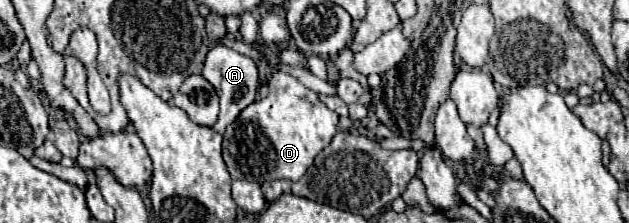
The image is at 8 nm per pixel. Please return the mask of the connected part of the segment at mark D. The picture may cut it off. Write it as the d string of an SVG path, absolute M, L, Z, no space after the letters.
M273 72L269 78L269 94L263 100L255 100L249 104L241 116L225 130L223 134L223 158L229 168L229 174L233 180L253 180L253 182L265 182L265 180L277 180L287 178L297 182L307 168L313 164L313 158L329 144L329 140L337 132L339 116L331 112L317 96L317 92L305 88L299 84L293 76L283 72Z

